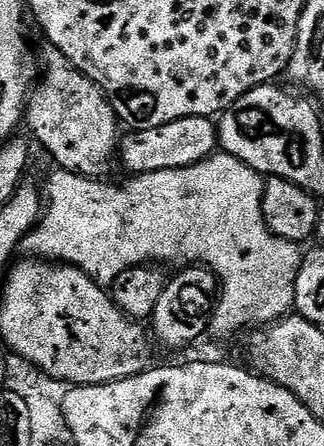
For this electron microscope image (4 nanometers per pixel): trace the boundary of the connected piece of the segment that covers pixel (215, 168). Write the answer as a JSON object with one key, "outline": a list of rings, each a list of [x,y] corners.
{"outline":[[[219,151],[204,162],[196,162],[192,166],[135,175],[119,188],[106,183],[101,179],[54,170],[50,176],[50,185],[44,188],[48,203],[42,219],[23,238],[21,251],[34,258],[73,264],[99,282],[112,282],[129,268],[174,264],[177,260],[183,260],[181,263],[186,266],[209,268],[217,276],[220,285],[220,299],[214,306],[209,331],[215,332],[222,340],[237,332],[245,333],[255,326],[269,326],[275,320],[291,315],[296,274],[302,264],[303,253],[298,252],[299,245],[295,241],[273,236],[264,222],[264,180],[256,170],[232,158],[227,152]]]}

